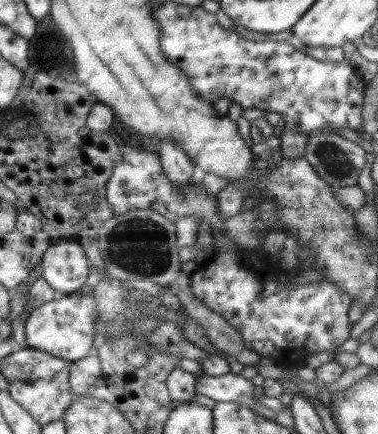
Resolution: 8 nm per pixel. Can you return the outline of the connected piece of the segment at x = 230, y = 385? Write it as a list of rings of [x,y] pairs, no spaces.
[[[232,372],[213,377],[202,375],[195,383],[194,394],[213,399],[213,401],[235,401],[241,405],[251,405],[256,387],[251,381]]]

